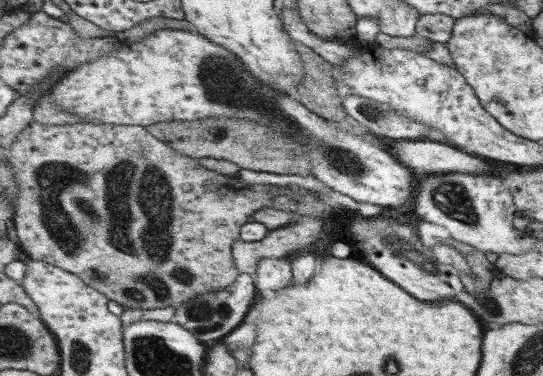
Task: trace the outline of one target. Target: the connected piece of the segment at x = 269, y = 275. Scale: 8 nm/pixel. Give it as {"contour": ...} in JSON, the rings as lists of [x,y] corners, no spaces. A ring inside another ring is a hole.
{"contour":[[[265,256],[257,262],[257,270],[251,274],[257,292],[273,292],[291,284],[291,264],[289,258]]]}

